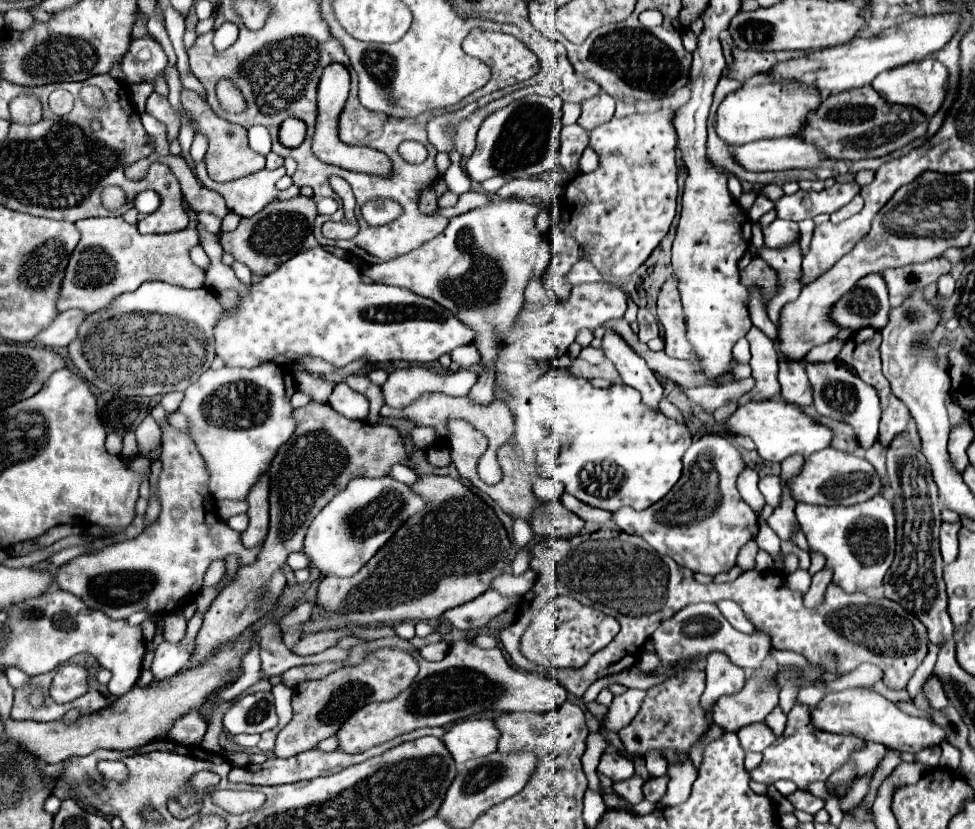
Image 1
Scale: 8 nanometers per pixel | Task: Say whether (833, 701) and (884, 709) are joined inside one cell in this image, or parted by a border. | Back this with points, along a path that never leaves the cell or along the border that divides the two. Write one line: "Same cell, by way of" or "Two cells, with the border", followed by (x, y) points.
Same cell, by way of (864, 701)

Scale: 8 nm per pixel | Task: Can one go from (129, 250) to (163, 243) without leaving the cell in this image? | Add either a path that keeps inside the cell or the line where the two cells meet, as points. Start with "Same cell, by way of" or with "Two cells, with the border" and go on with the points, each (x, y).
Same cell, by way of (146, 242)

